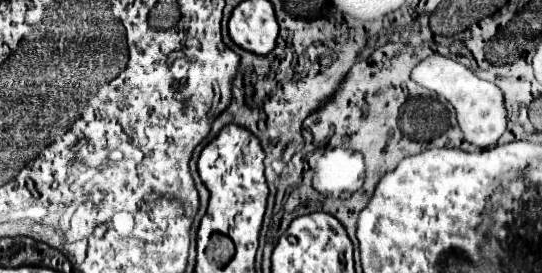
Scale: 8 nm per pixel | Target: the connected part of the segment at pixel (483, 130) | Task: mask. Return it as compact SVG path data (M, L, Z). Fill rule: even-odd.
M429 55L413 67L411 79L417 85L435 91L437 95L443 95L455 107L459 127L463 129L463 135L471 145L479 149L491 147L505 133L507 119L505 119L501 89L489 81L479 79L475 73L471 73L465 65L457 63L455 59L443 55Z

